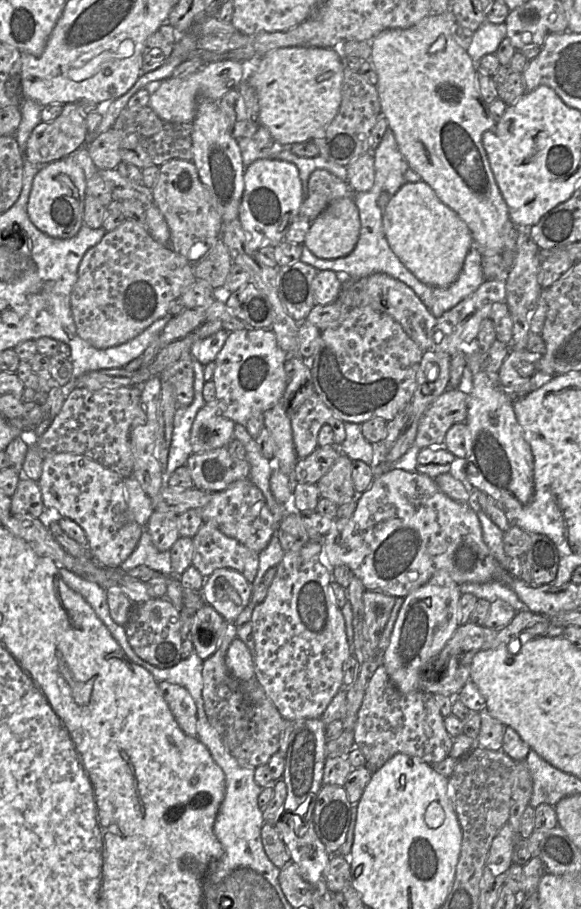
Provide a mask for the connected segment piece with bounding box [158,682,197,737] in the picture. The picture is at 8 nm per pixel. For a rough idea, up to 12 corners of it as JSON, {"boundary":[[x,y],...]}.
{"boundary":[[158,687],[182,731],[197,737],[197,706],[189,691]]}

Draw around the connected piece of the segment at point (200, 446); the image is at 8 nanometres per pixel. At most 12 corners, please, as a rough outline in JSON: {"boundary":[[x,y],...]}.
{"boundary":[[217,400],[191,427],[193,453],[226,447],[235,422]]}

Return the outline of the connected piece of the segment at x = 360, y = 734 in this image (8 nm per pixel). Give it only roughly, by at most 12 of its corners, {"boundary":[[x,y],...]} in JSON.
{"boundary":[[377,667],[354,728],[373,774],[397,753],[429,765],[453,739],[432,693]]}

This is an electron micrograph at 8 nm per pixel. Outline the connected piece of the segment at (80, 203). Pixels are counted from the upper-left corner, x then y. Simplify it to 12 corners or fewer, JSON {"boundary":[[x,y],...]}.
{"boundary":[[76,151],[33,178],[27,214],[46,235],[83,225],[86,178]]}

